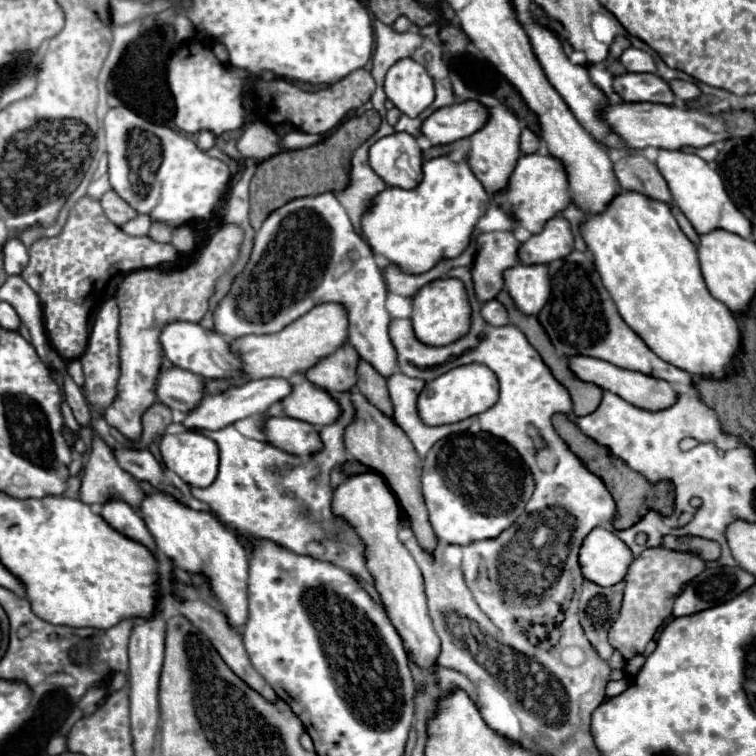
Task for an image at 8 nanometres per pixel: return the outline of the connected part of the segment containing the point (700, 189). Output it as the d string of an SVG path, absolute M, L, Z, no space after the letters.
M662 149L658 159L656 159L656 167L662 173L662 177L666 179L674 205L688 217L688 221L694 225L694 229L704 235L710 233L714 229L724 229L730 233L736 233L744 239L748 239L752 235L752 227L750 221L734 207L732 199L728 197L724 183L720 179L720 175L710 169L706 165L706 161L702 161L698 155L694 153L684 153L684 151L666 151Z

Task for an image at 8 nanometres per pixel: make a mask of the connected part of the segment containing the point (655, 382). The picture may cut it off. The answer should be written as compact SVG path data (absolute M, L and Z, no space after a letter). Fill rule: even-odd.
M574 357L570 359L570 369L576 373L576 377L580 377L582 381L588 381L588 383L596 383L600 385L602 389L622 397L624 401L628 401L630 405L634 407L640 407L640 409L646 409L646 411L662 411L666 407L672 407L678 399L676 391L670 387L668 381L664 379L654 379L650 375L644 375L644 373L638 373L638 371L628 371L628 369L620 369L620 367L614 367L612 363L606 363L606 361L600 361L600 359L592 359L592 357Z

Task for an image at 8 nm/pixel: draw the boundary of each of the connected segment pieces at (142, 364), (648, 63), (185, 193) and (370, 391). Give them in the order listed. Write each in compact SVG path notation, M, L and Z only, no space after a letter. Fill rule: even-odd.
M222 225L210 243L198 253L192 265L174 271L142 269L132 271L116 291L116 303L120 307L120 381L118 397L106 409L104 419L110 427L118 429L128 441L138 441L142 435L142 411L154 405L156 379L162 369L164 351L160 345L160 333L168 323L190 321L198 323L208 311L208 299L214 291L216 279L228 271L238 257L238 245L242 241L242 229L236 225Z
M628 47L622 55L620 55L620 61L622 65L632 71L632 73L656 73L656 65L654 65L654 59L642 51L642 49L636 49L636 47Z
M114 107L108 111L104 119L106 131L106 149L108 149L108 175L112 189L134 207L136 213L148 215L152 221L164 223L168 227L180 227L192 219L208 221L216 203L222 199L228 181L230 169L222 159L210 157L206 151L200 151L192 139L182 133L172 131L166 125L154 125L142 117L138 117L128 107Z
M360 361L358 365L358 393L362 393L374 407L378 407L386 417L392 419L392 403L390 393L386 387L386 379L374 371L372 365L366 361Z

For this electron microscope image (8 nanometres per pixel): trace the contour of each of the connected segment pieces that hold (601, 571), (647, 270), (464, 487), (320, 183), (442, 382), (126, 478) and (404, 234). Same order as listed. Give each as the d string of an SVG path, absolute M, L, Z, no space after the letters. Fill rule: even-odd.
M594 527L580 549L580 565L584 577L602 587L620 583L626 577L632 561L634 557L626 543L622 543L614 531L604 527Z
M620 193L604 213L586 215L586 223L582 223L580 231L594 255L596 269L604 287L612 295L618 313L660 359L696 377L724 379L734 373L734 357L740 347L738 317L710 295L702 279L698 251L682 233L666 203L646 199L638 193Z
M484 431L478 435L458 433L434 443L430 455L426 455L422 473L422 493L436 537L454 545L470 545L474 541L498 537L522 515L526 503L534 493L534 479L518 451L510 447L504 439Z
M370 109L360 117L348 119L336 129L336 133L332 133L328 139L308 149L284 151L262 161L256 167L256 175L250 183L250 225L254 227L254 231L260 229L260 225L272 211L276 211L278 207L286 205L296 197L318 195L318 191L332 191L332 193L344 191L350 183L352 153L368 137L372 137L378 131L378 127L380 127L380 115L374 109Z
M470 363L450 369L448 373L426 383L422 395L418 397L418 413L426 425L446 425L484 413L496 401L498 401L498 379L494 379L494 371L482 367L482 363Z
M94 437L90 461L82 475L80 501L92 505L108 503L110 499L122 499L130 507L138 509L138 503L142 503L142 495L146 495L146 491L140 487L140 483L122 467L118 467L114 453L102 439Z
M446 155L424 161L424 179L414 189L388 187L362 217L362 231L374 253L384 255L406 273L424 273L440 259L458 257L470 243L478 219L492 205L490 195L470 171L466 159L454 163Z

